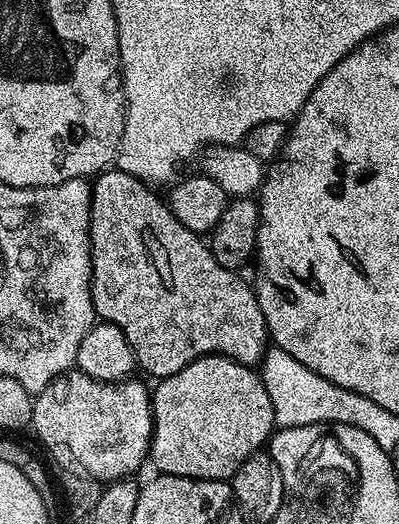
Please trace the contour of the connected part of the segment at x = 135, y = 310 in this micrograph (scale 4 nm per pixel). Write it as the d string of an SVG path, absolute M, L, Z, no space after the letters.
M118 167L108 168L94 178L91 186L91 222L87 230L91 236L91 298L96 318L121 327L125 339L129 339L129 347L133 347L136 366L140 370L152 373L155 379L162 379L181 371L181 367L193 363L198 357L212 355L228 357L242 365L258 366L269 348L269 334L265 315L261 315L259 300L255 298L254 288L248 282L246 285L236 270L221 267L221 263L217 263L217 259L211 254L210 244L200 234L189 231L189 227L181 227L166 200L162 196L158 197L151 189L154 188L148 182L139 181Z

